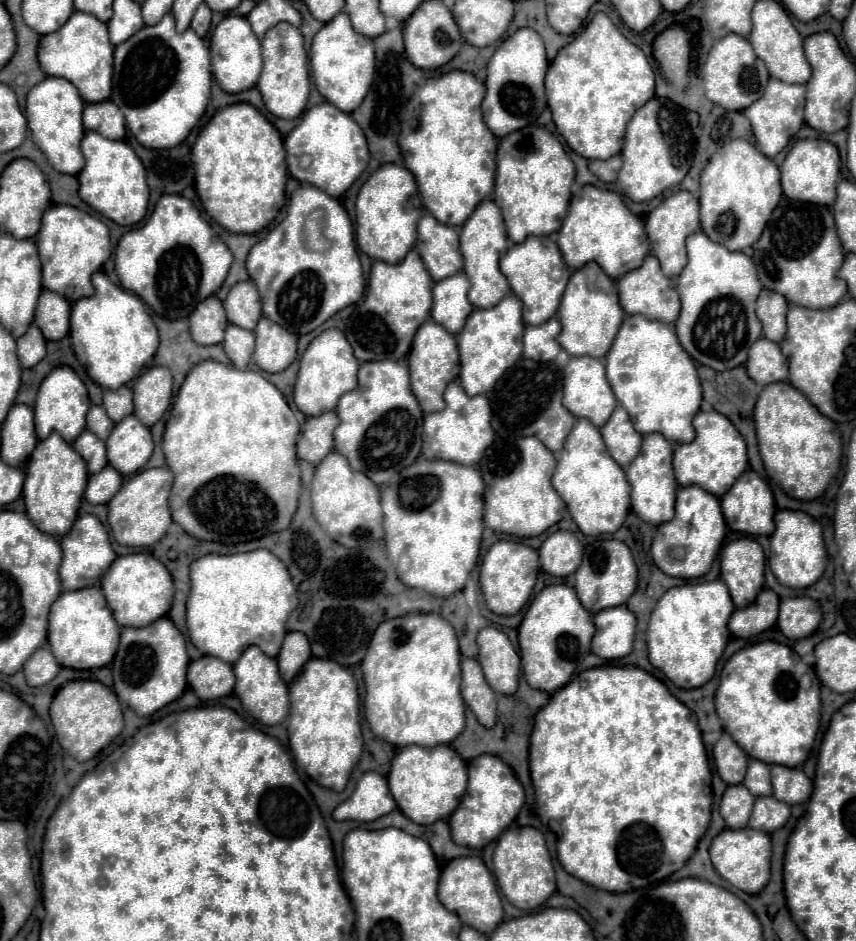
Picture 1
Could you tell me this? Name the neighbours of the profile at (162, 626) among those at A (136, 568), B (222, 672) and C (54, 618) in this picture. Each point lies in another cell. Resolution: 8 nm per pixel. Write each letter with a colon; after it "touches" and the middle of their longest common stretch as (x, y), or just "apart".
A: touches (144, 626)
B: touches (186, 674)
C: touches (117, 647)

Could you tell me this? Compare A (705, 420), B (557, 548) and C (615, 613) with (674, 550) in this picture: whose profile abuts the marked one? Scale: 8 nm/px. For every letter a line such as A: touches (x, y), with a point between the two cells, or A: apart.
A: touches (701, 488)
B: apart
C: apart

